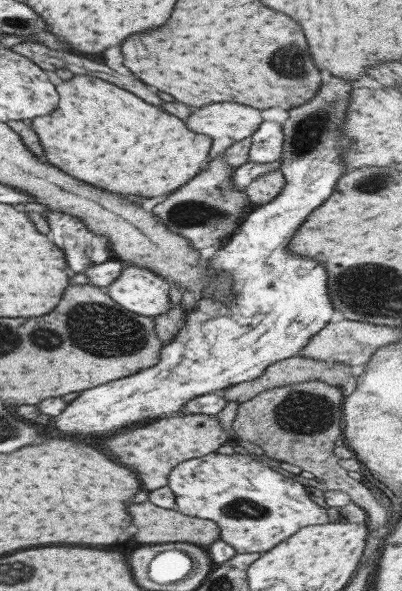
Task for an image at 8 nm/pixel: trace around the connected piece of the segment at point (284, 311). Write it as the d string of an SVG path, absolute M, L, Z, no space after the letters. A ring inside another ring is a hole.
M331 77L327 85L319 87L318 91L311 101L307 100L303 105L289 109L288 117L282 124L284 138L278 170L284 177L284 184L279 195L273 201L251 211L233 233L217 243L217 250L208 259L210 271L207 272L225 272L230 277L232 299L218 301L208 291L199 292L195 310L185 310L183 327L174 339L162 345L159 361L153 367L146 367L125 379L117 379L83 391L59 415L49 419L49 429L57 429L69 435L109 435L109 431L117 431L123 429L122 427L139 426L155 419L181 414L190 399L208 393L219 393L230 385L251 381L259 377L272 363L298 355L309 338L329 321L333 315L333 307L327 297L327 279L323 267L311 259L289 255L285 251L285 245L289 243L295 229L303 223L303 219L315 207L319 207L335 189L335 182L343 175L341 173L344 168L340 153L352 142L350 137L340 133L340 125L346 119L351 83L343 83L341 79Z

